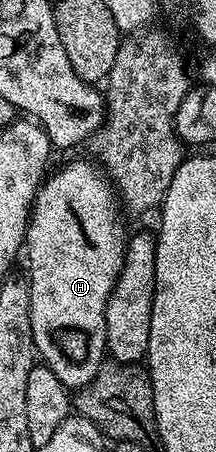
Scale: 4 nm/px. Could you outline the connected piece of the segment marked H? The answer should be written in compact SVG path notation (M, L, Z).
M95 160L68 161L57 173L49 172L44 180L40 182L40 189L36 193L36 201L32 204L32 218L28 221L28 234L24 237L24 249L26 257L28 253L28 273L26 280L30 291L30 327L32 328L32 344L36 346L39 360L62 379L62 383L69 391L85 389L98 375L101 365L105 364L108 344L106 343L106 303L116 286L118 275L122 271L124 262L124 247L126 244L126 232L124 233L124 221L120 218L122 214L122 202L103 168Z

